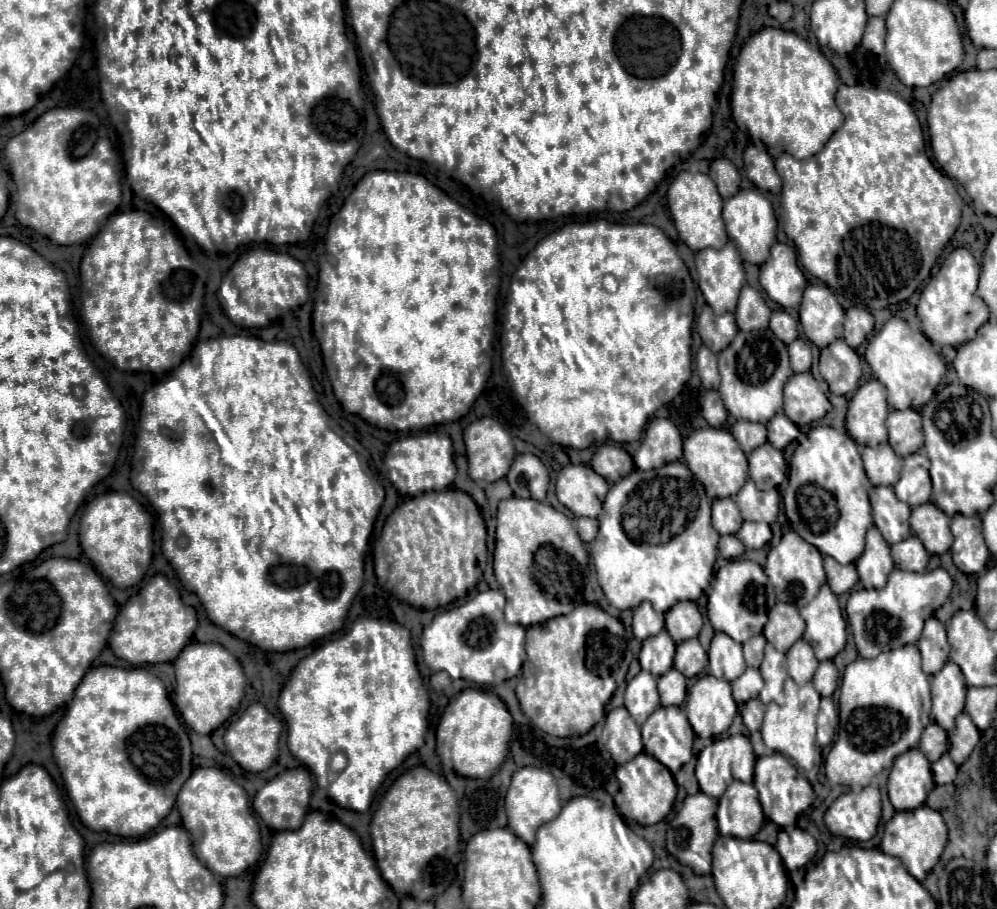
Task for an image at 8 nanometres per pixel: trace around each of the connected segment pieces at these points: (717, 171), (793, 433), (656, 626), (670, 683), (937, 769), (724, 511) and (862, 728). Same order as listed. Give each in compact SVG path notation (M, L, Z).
M718 158L718 160L712 162L712 166L710 166L710 178L716 182L716 188L718 188L722 198L730 198L740 188L738 170L726 158Z
M782 412L776 414L776 418L772 418L772 422L766 424L766 428L768 428L768 442L778 450L786 448L800 434L798 426Z
M642 602L638 608L634 608L632 632L638 640L658 634L660 630L664 630L664 614L662 612L656 612L650 602Z
M672 668L658 678L658 692L662 706L680 706L686 698L686 678Z
M944 754L938 762L932 764L932 774L936 784L950 784L956 778L956 764L948 754Z
M718 498L712 502L712 526L718 534L736 534L742 522L742 514L732 498Z
M908 644L898 650L884 652L872 660L856 658L846 666L840 688L840 730L838 740L826 756L826 776L832 782L848 786L850 790L862 790L872 782L876 774L890 768L894 758L902 752L916 748L924 726L930 722L930 680L920 668L920 652Z

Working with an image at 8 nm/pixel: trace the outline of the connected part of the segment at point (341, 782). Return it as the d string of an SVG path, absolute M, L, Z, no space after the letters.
M358 618L340 638L302 658L288 678L278 708L288 722L288 750L316 778L316 784L342 808L366 812L382 780L424 744L428 692L422 684L410 632L394 622Z

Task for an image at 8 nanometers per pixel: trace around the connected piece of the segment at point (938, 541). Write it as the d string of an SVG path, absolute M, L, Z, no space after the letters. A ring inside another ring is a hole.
M932 502L912 508L910 516L912 534L924 542L930 554L944 554L952 546L950 518Z

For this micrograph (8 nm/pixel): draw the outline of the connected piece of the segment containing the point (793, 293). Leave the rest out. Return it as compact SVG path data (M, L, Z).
M776 242L764 266L760 266L760 284L768 298L782 308L796 308L800 304L806 278L798 268L796 250L786 242Z

